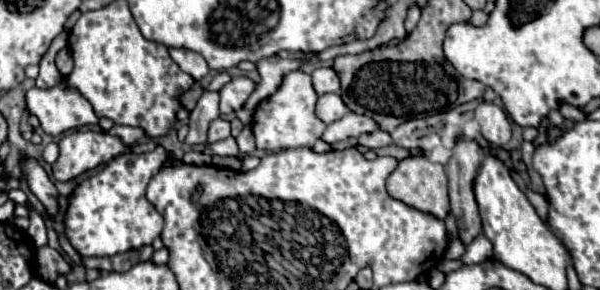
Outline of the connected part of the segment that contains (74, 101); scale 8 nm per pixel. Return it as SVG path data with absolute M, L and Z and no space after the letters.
M60 79L50 89L32 87L26 93L26 105L40 119L42 129L54 137L76 127L98 123L92 105L66 79Z

